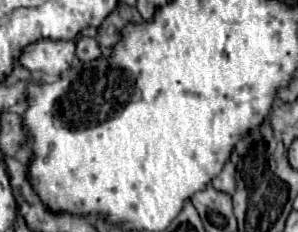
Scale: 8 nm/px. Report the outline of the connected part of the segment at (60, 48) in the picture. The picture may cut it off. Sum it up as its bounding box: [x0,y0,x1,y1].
[16,38,76,78]

